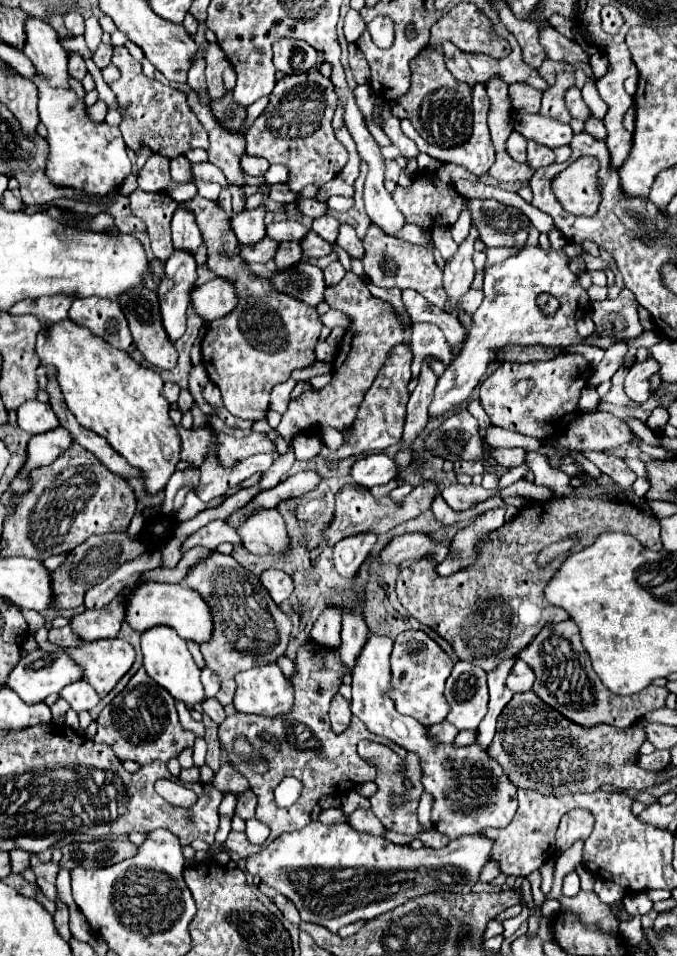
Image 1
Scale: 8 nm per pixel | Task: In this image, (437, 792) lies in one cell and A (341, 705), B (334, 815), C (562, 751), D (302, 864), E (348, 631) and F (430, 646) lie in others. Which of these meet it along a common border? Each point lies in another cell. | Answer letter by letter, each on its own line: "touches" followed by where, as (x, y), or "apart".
A: touches (350, 708)
B: apart
C: touches (502, 768)
D: touches (464, 835)
E: touches (359, 653)
F: touches (392, 697)

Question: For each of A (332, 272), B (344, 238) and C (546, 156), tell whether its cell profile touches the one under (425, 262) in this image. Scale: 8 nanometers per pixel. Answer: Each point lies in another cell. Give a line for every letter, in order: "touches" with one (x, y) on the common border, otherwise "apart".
A: apart
B: touches (363, 249)
C: apart

